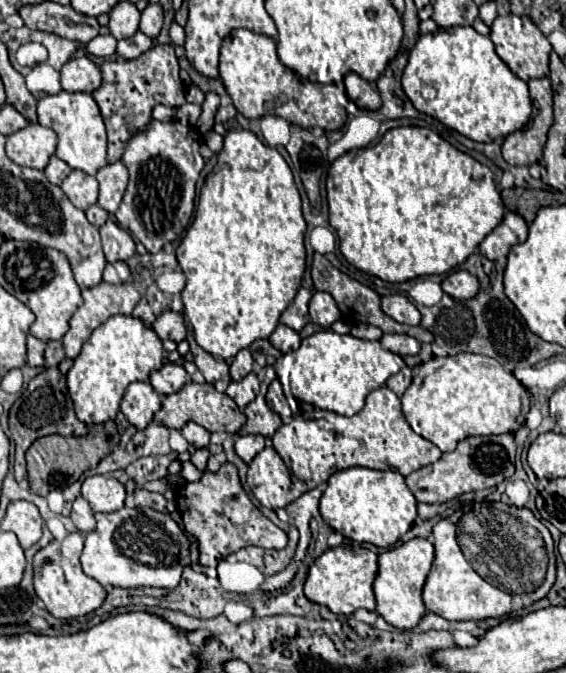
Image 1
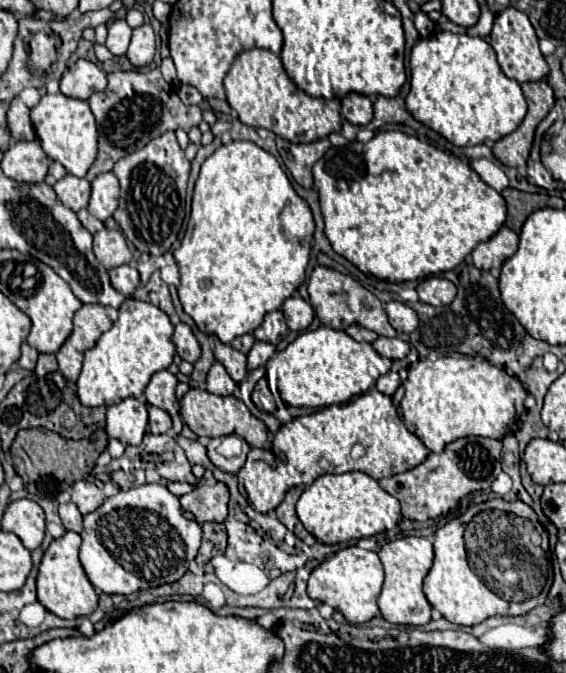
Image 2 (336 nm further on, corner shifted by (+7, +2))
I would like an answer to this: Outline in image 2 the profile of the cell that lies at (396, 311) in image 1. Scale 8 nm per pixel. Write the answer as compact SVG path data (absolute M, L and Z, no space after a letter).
M396 300L388 302L386 304L386 314L390 318L390 324L400 334L410 334L410 332L414 332L418 328L418 316L416 316L416 312L410 306L406 306L404 302L396 302Z

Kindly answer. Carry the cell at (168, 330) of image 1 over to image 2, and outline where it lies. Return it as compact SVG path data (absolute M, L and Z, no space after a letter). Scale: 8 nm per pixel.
M176 324L174 328L174 334L172 334L172 342L176 346L176 352L182 356L182 360L188 360L188 362L196 362L198 356L200 356L200 344L198 340L194 338L192 330L188 324Z

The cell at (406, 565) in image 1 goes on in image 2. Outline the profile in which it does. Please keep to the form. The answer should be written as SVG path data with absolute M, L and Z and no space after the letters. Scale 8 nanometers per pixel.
M402 536L398 540L386 542L380 552L378 552L382 566L384 566L384 586L378 596L378 608L384 620L392 624L402 624L402 626L420 626L430 622L430 610L432 606L428 604L424 592L422 592L422 580L428 574L432 566L432 542L428 538L417 536Z

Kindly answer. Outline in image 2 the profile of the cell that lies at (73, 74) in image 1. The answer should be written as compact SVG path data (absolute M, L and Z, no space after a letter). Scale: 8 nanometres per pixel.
M76 60L68 70L66 74L62 76L60 80L60 92L64 96L70 96L70 98L80 98L80 100L88 100L94 92L102 92L106 88L106 72L102 68L98 68L94 62L90 60Z

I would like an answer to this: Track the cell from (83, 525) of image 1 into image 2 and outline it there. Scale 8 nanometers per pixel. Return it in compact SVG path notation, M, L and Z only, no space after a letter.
M74 502L68 504L60 504L60 518L66 530L74 530L74 532L82 532L82 514L78 510L78 506L74 506Z

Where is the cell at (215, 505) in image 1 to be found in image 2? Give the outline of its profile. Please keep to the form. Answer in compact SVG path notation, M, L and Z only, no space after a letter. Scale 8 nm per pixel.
M224 482L200 484L194 492L180 498L184 510L192 512L200 522L216 522L222 524L228 514L230 492Z

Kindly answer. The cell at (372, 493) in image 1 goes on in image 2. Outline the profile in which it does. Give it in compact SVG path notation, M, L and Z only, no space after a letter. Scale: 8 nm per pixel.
M364 472L324 474L304 490L296 504L296 514L304 528L320 542L340 544L394 530L400 522L400 502Z

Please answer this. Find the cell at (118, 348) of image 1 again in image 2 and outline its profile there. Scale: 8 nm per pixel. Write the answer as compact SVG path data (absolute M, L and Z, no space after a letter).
M126 298L114 326L98 338L94 348L84 352L82 374L76 380L80 402L84 406L110 406L128 396L142 398L152 374L166 370L172 364L176 354L176 346L170 340L172 332L174 326L160 308Z

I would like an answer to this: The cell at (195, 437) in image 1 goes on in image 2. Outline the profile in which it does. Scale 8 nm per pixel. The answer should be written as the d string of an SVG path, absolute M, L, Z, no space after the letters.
M148 406L148 422L152 434L166 434L172 428L172 418L164 410L158 410L156 406Z

